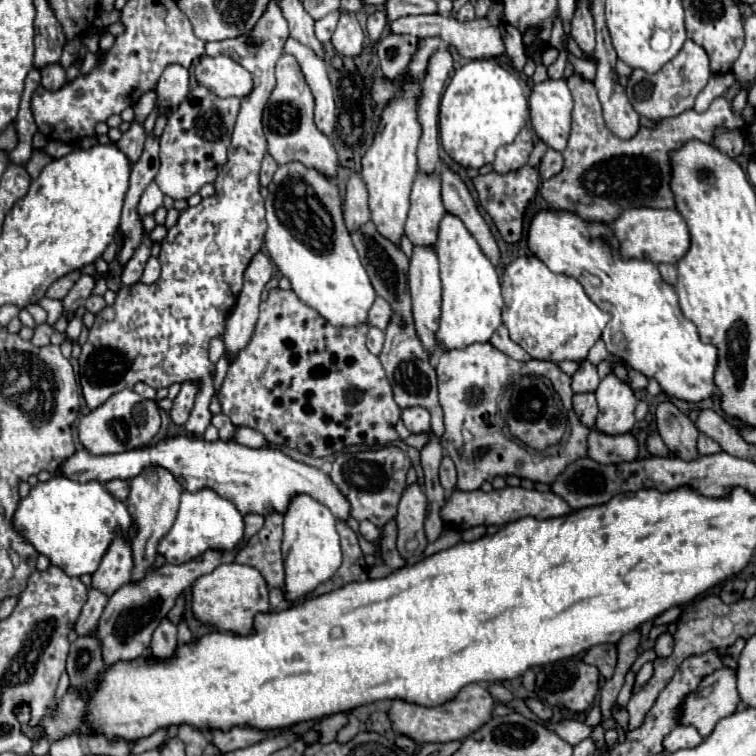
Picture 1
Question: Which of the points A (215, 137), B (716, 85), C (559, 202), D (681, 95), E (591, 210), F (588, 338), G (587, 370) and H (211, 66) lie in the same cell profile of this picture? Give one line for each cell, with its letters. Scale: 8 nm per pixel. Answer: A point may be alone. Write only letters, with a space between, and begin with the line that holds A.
A
B
C E
D
F
G
H

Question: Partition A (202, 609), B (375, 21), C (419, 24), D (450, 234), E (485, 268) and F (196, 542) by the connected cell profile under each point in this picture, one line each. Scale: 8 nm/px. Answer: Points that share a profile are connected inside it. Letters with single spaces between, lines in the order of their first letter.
A
B
C
D E
F

